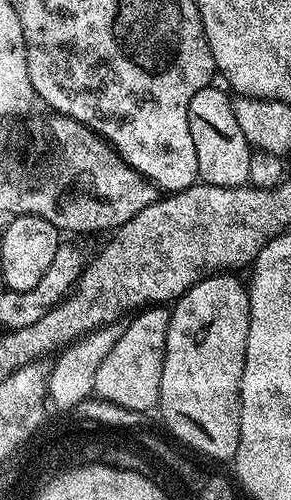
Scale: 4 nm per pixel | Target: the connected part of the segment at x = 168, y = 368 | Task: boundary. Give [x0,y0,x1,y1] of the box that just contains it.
[161,273,249,455]

